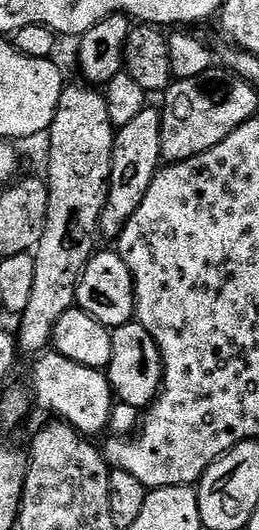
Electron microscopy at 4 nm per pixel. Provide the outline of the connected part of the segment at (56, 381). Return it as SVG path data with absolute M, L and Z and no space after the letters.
M47 351L35 361L38 362L34 365L32 393L37 404L39 401L44 408L54 412L55 418L65 421L91 439L111 428L116 398L110 388L110 378L103 370L72 363L72 359L64 359L64 355L57 351Z

